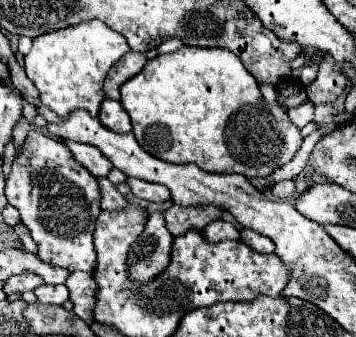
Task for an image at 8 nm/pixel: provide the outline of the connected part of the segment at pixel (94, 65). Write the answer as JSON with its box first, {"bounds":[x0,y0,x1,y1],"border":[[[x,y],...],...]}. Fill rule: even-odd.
{"bounds":[24,20,130,118],"border":[[[102,20],[80,22],[76,26],[34,38],[32,50],[24,56],[24,68],[40,92],[40,102],[54,110],[60,118],[66,118],[76,108],[84,108],[90,112],[90,116],[98,116],[104,100],[102,82],[112,64],[128,50],[130,48],[124,36],[108,28]]]}

